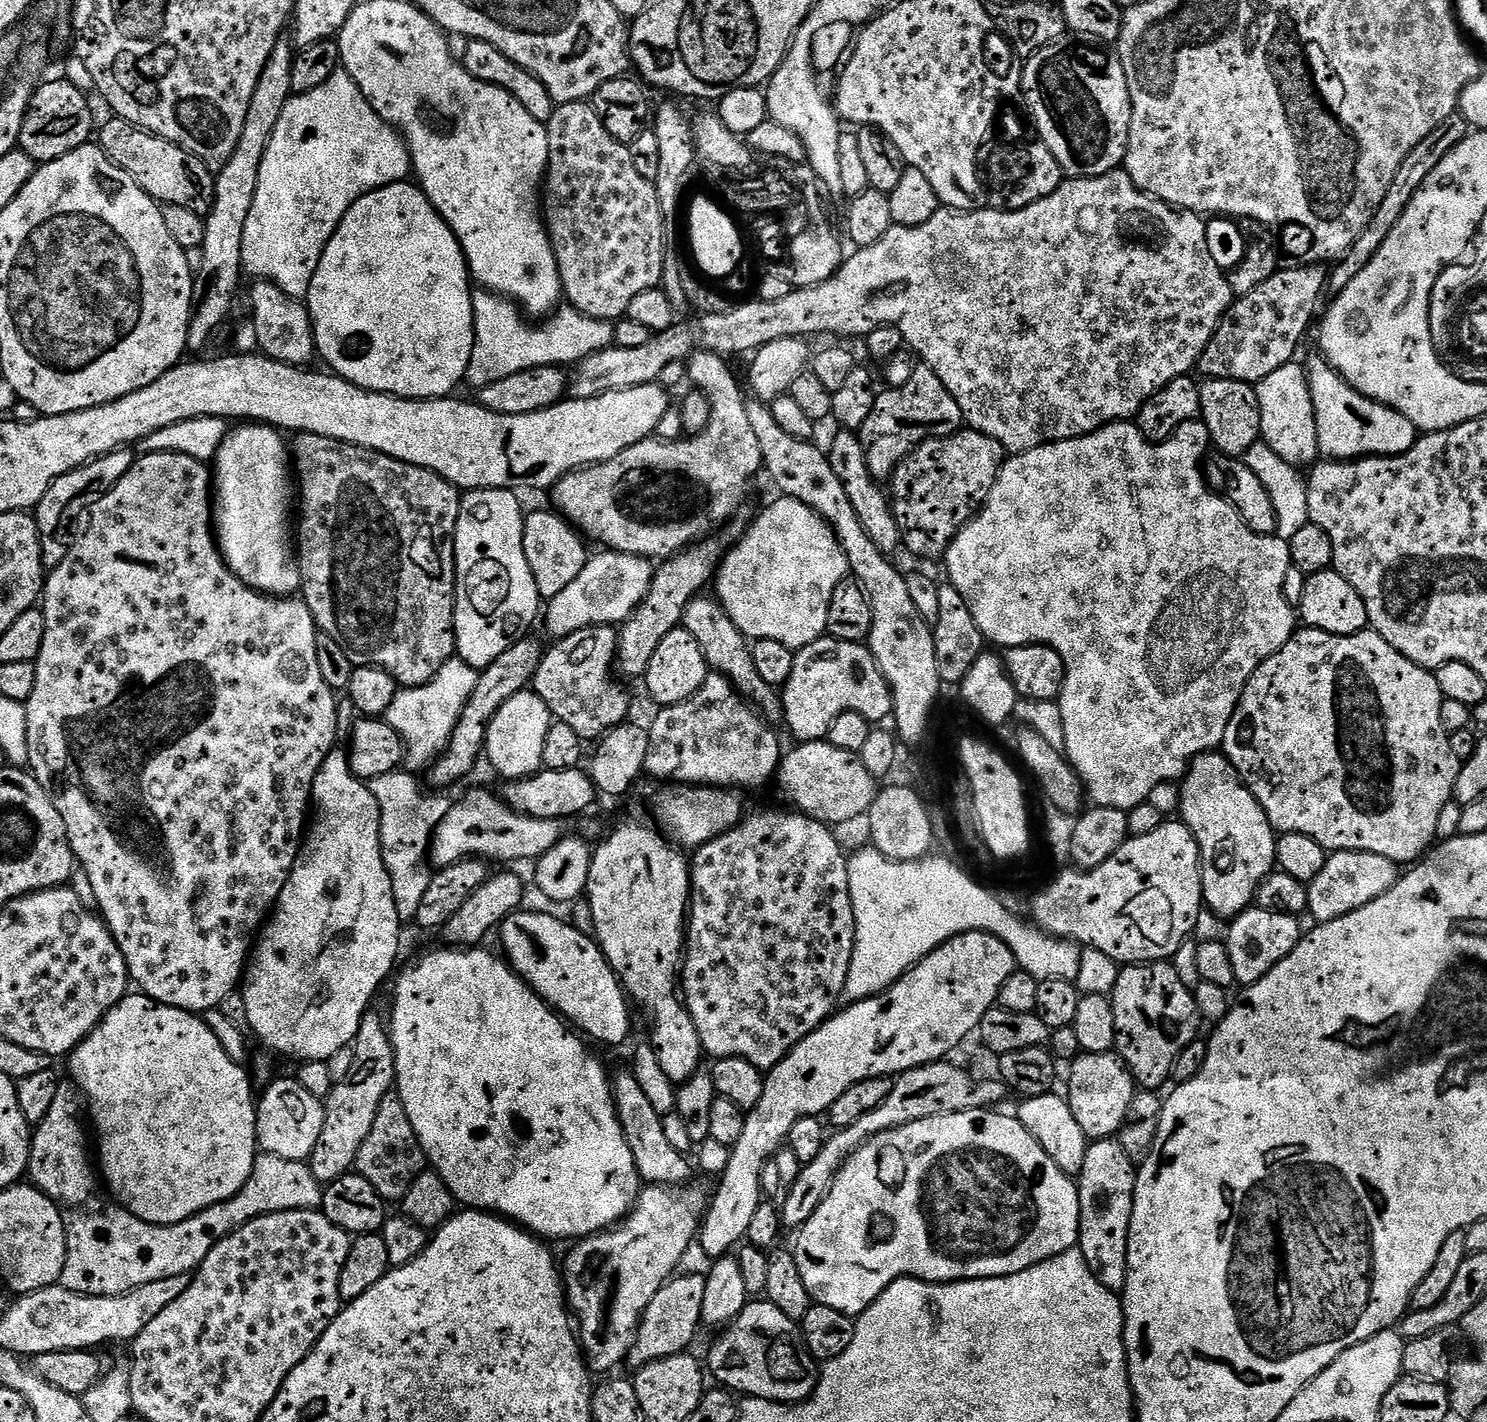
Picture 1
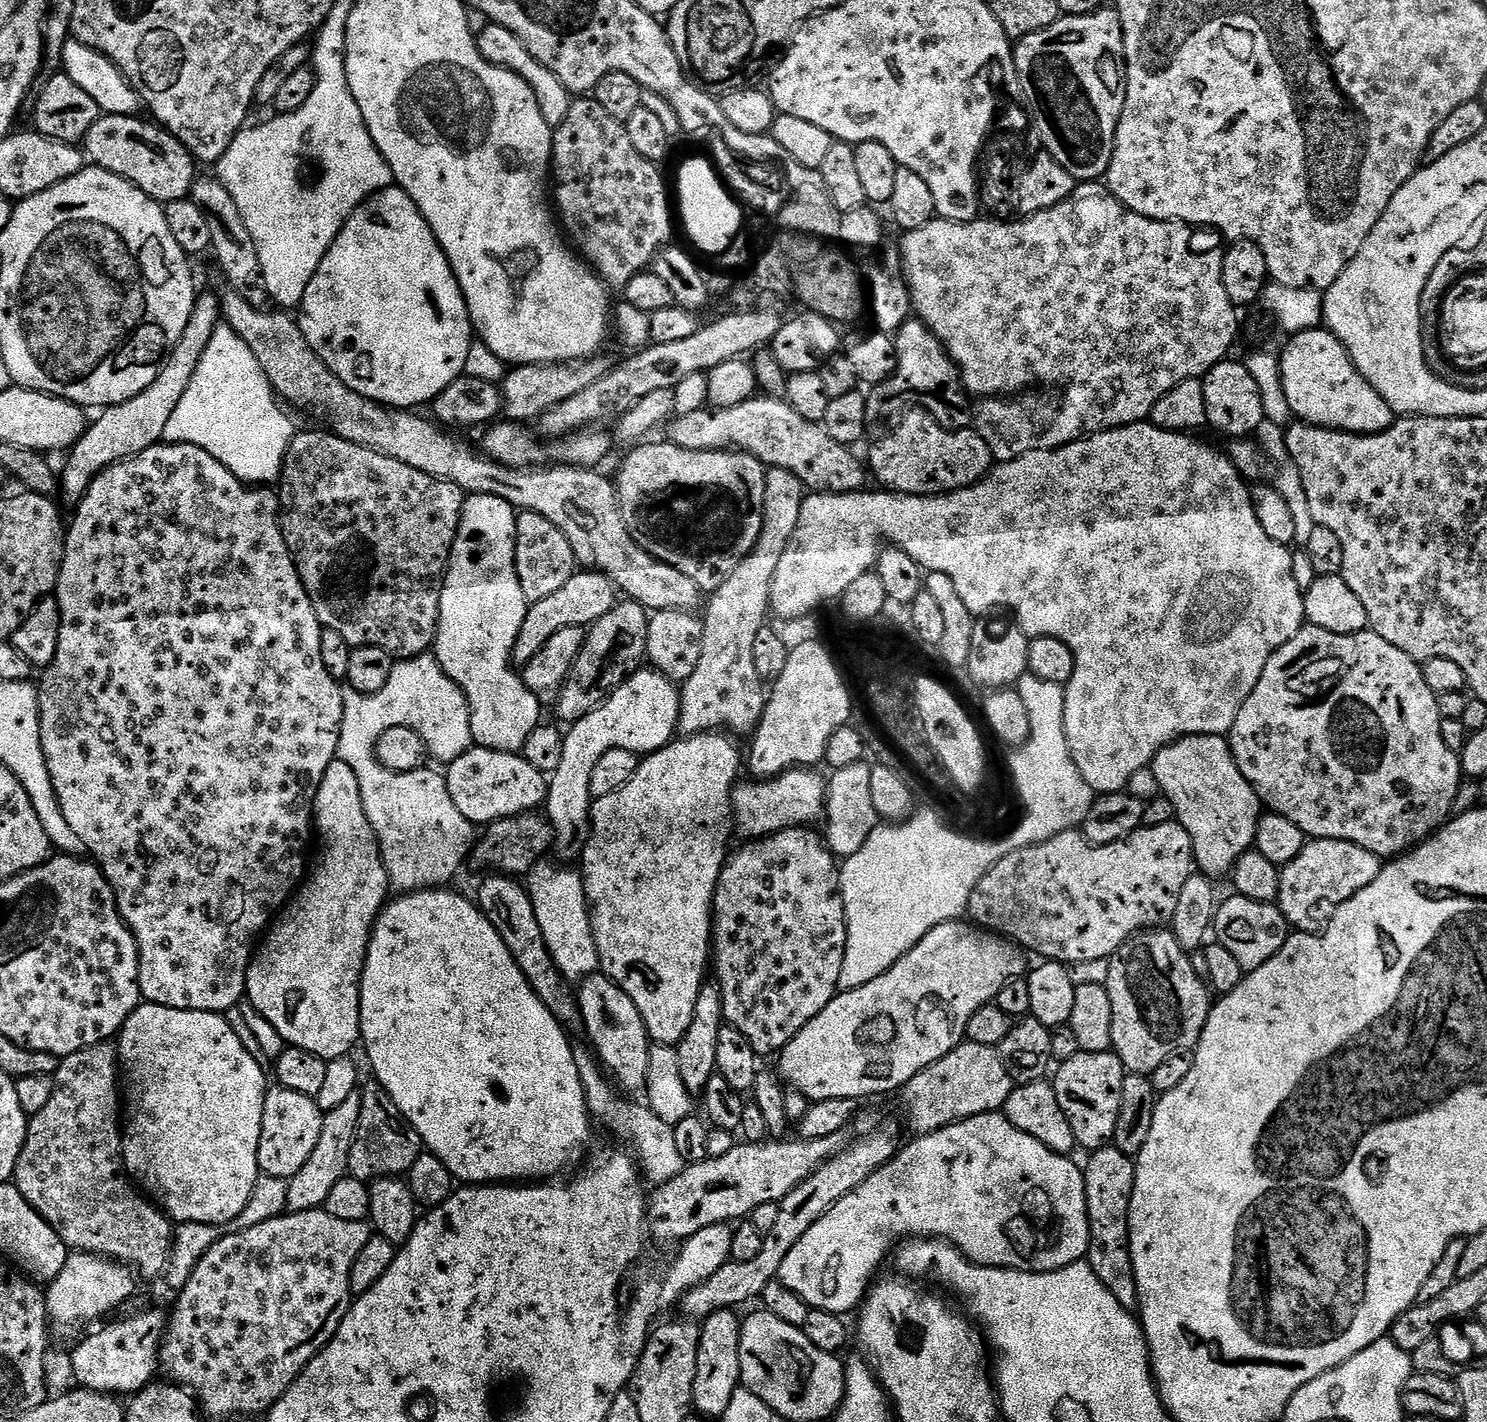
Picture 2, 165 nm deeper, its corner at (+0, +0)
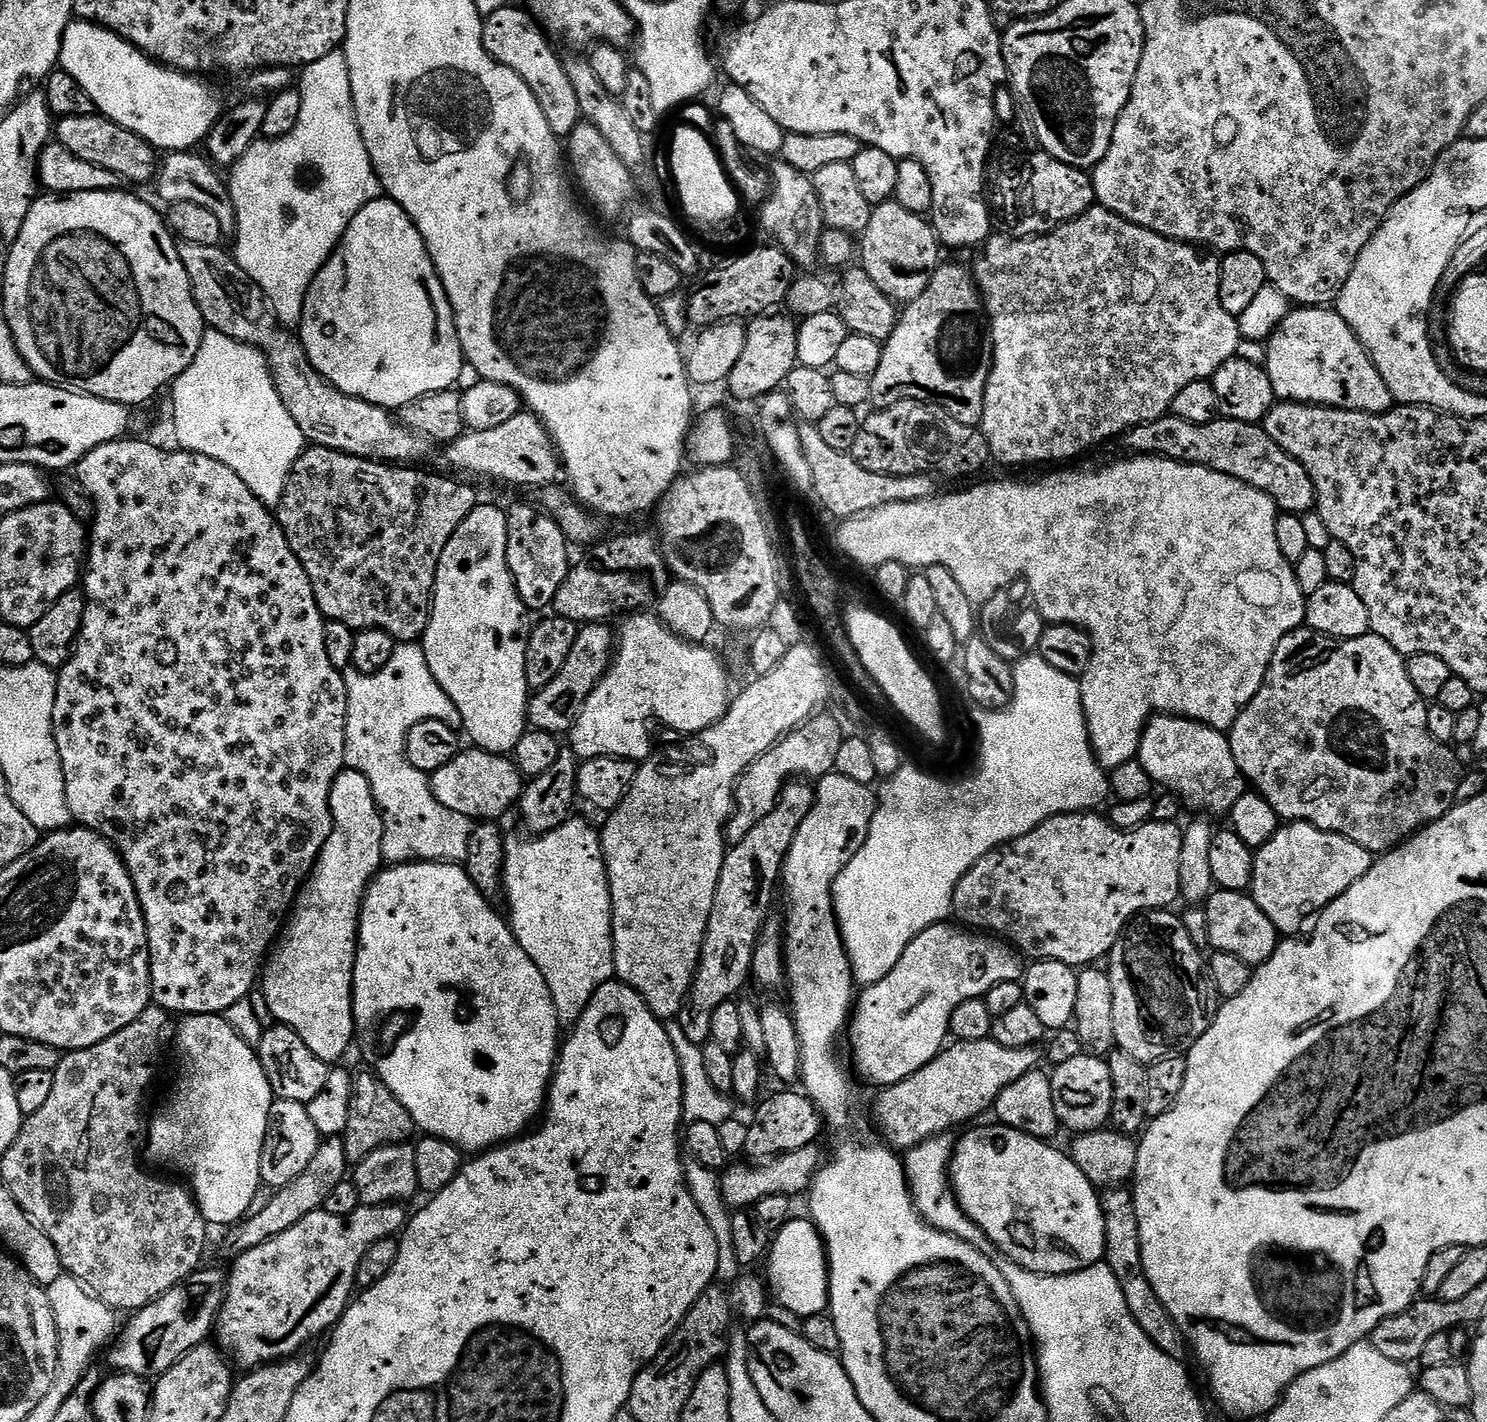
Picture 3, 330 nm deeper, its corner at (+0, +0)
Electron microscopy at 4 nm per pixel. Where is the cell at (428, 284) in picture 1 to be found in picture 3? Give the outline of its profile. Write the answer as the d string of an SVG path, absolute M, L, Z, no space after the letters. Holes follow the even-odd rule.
M387 198L370 202L366 206L362 206L362 210L358 210L358 214L354 214L354 222L350 222L346 234L340 239L340 245L322 266L322 270L318 270L318 274L306 294L302 318L298 325L298 335L314 370L318 370L318 374L325 376L338 390L342 390L354 398L362 398L379 408L389 410L399 410L402 406L414 402L414 398L422 398L426 394L455 389L458 374L466 362L456 329L456 315L452 313L452 307L446 298L446 290L442 286L434 262L426 250L426 242L422 242L422 234L418 234L414 222L406 214L406 210L402 210L402 206L398 206L398 202Z

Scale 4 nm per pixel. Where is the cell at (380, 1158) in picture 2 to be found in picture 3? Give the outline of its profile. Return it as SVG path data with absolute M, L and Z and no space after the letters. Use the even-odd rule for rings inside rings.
M371 1070L356 1072L352 1078L352 1097L350 1098L350 1118L346 1122L346 1130L342 1137L346 1146L346 1158L349 1165L355 1166L374 1154L374 1150L382 1150L382 1146L402 1144L413 1139L412 1132L417 1131L412 1116L394 1098L394 1094Z

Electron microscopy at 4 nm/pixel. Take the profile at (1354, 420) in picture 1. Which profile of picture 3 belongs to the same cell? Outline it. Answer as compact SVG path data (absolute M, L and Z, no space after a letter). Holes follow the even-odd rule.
M1296 306L1280 323L1280 329L1266 341L1268 377L1274 386L1277 401L1294 404L1324 404L1327 408L1341 408L1355 412L1382 414L1394 407L1394 401L1382 374L1374 366L1370 354L1358 342L1354 330L1332 306Z

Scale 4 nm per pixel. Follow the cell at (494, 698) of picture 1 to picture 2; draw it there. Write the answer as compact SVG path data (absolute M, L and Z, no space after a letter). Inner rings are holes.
M577 570L570 582L562 586L562 590L557 590L555 594L550 594L550 598L542 598L542 602L529 607L520 636L516 639L516 649L512 652L513 665L517 669L524 669L530 658L534 658L534 654L538 654L538 650L542 650L546 642L550 642L550 638L558 634L558 630L587 629L596 624L598 618L610 614L610 610L616 607L617 603L618 589L610 578L606 578L600 572Z

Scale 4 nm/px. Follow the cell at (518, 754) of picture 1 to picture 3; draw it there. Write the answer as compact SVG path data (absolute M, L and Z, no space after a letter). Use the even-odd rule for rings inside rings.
M484 502L477 503L476 509L474 509L471 514L464 519L462 522L462 526L458 526L458 530L454 530L454 534L450 538L450 542L446 542L446 550L442 550L442 558L438 562L438 570L436 571L436 592L432 595L432 617L430 618L430 622L428 623L428 629L424 631L424 635L422 637L422 647L424 649L424 653L426 654L426 662L430 666L430 674L434 674L434 682L438 682L438 686L442 686L442 690L446 690L446 694L450 698L450 702L454 702L454 706L458 710L458 714L460 715L460 724L462 725L463 731L466 733L468 731L468 736L473 745L475 747L480 748L483 752L494 752L497 754L510 754L513 750L518 746L518 738L522 738L522 734L529 727L528 722L528 702L530 699L530 689L528 687L528 683L526 682L526 646L528 645L528 638L526 635L526 624L524 628L524 615L526 615L526 609L524 603L522 602L522 598L518 594L518 590L514 586L514 578L510 574L510 566L506 562L506 534L508 533L508 513L502 507L495 508L492 504L484 504Z

